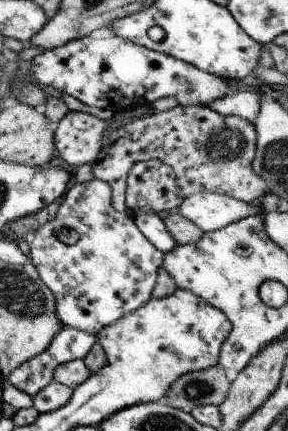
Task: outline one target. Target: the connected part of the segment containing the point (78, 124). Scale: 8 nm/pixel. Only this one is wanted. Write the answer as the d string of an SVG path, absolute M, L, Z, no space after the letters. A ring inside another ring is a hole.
M69 111L54 125L57 161L74 171L92 163L103 145L108 129L118 125L113 119L100 119L87 112Z

